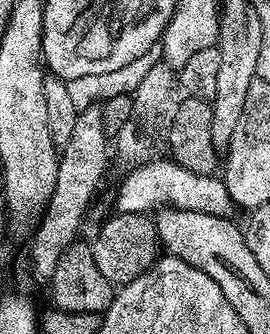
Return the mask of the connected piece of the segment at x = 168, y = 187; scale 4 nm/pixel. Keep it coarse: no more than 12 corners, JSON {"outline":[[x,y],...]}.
{"outline":[[169,158],[147,159],[119,182],[117,211],[169,206],[225,217],[225,181]]}

